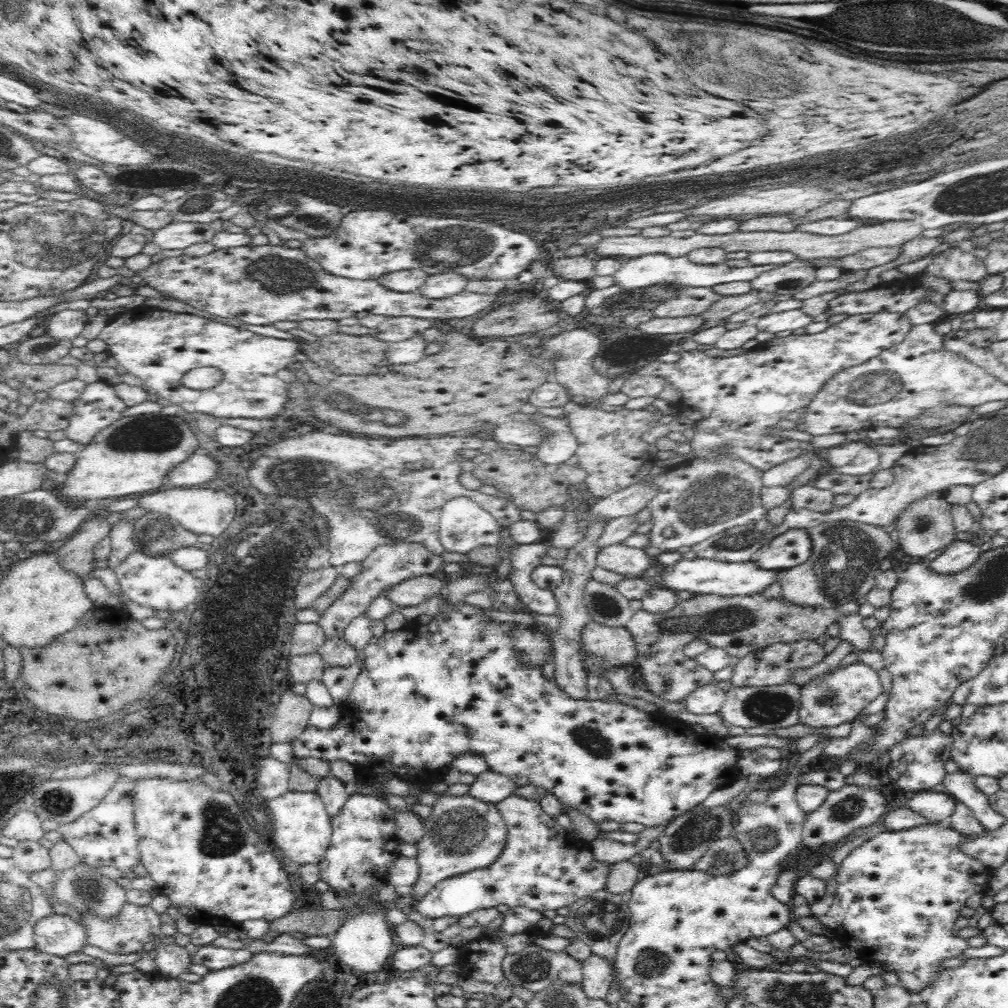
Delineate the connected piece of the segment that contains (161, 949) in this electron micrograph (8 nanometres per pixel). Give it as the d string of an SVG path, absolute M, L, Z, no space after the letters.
M176 943L159 944L155 947L157 956L155 958L157 970L162 977L179 978L179 974L189 971L191 965L191 953L189 947L184 948Z

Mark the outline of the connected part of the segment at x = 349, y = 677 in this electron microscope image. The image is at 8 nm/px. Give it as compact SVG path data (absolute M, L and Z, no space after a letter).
M361 658L346 668L344 666L329 666L324 669L322 683L328 689L334 704L341 706L347 700L349 692L354 686L354 681L362 669Z

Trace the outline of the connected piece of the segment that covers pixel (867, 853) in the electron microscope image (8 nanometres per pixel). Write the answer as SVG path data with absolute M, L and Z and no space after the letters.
M931 823L922 826L913 826L908 830L892 831L887 830L879 833L875 836L871 836L865 841L862 846L854 848L850 855L840 864L835 874L835 880L837 882L836 894L833 899L833 903L828 909L827 913L823 916L819 916L819 920L822 926L826 926L836 938L844 940L846 945L850 948L854 948L856 952L864 954L866 958L865 962L868 964L876 964L877 962L886 964L887 970L894 972L898 975L899 984L903 985L903 988L914 998L918 998L918 994L930 984L934 984L934 980L938 978L938 974L944 969L940 962L946 960L946 958L954 958L962 954L962 950L966 950L969 947L968 939L962 939L956 935L954 931L954 922L958 920L960 916L959 910L965 905L966 900L970 898L976 892L984 893L988 886L988 880L991 877L991 870L986 866L983 866L976 858L967 856L961 850L961 842L964 843L966 837L960 832L952 828L947 823Z

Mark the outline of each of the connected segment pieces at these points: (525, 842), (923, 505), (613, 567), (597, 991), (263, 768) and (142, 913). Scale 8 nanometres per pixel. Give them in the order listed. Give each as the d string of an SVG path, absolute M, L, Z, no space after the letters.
M512 794L495 805L507 828L505 848L500 857L488 868L472 870L439 882L418 901L416 910L420 914L431 919L445 916L460 918L481 908L506 909L515 906L526 906L542 913L544 910L556 911L563 906L570 906L579 898L605 889L609 865L594 860L590 851L590 842L578 839L575 832L558 825L554 818L542 810L540 803Z
M942 492L924 496L908 504L907 508L896 517L895 523L899 535L898 547L908 556L918 556L918 558L924 558L928 553L952 544L957 534L952 520L951 505L946 499L946 494Z
M623 542L600 548L596 554L596 566L623 575L623 578L640 578L652 560L644 549L630 548Z
M591 954L581 964L583 970L581 987L584 995L590 1000L605 999L610 992L614 976L612 964L596 954Z
M270 756L258 764L256 784L258 784L258 792L266 800L273 800L289 792L289 768L290 764L284 764Z
M126 902L122 906L122 910L118 912L116 920L104 920L89 912L82 912L79 922L86 931L86 944L102 948L104 952L112 952L112 954L135 953L142 949L146 942L152 942L152 940L162 936L160 914L156 913L150 905L138 906Z

